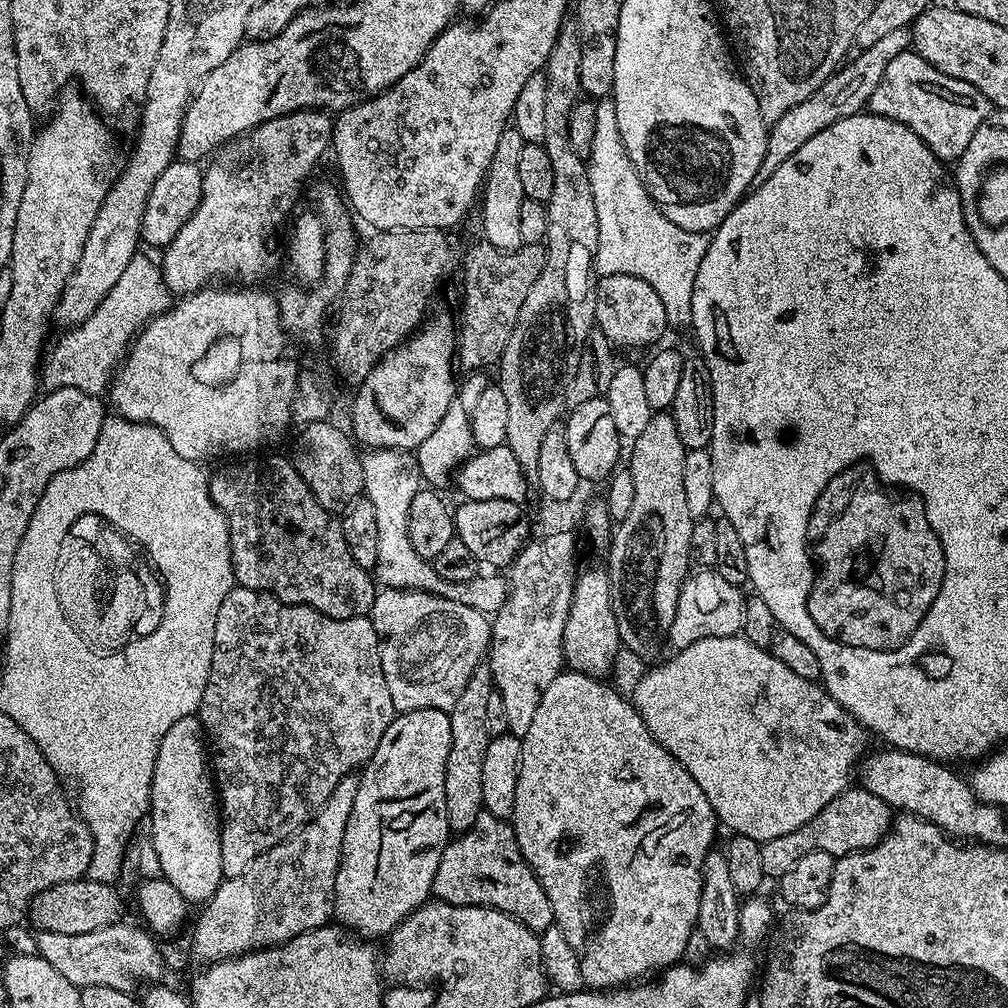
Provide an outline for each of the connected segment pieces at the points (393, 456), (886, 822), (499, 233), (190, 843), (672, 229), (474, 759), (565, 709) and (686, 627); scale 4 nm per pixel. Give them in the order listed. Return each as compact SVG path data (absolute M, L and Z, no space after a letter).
M377 448L375 450L365 451L362 459L364 461L363 495L370 498L370 503L374 505L378 521L378 562L374 569L374 579L377 585L385 588L404 588L413 594L433 592L433 594L436 595L433 597L450 604L470 606L474 610L485 614L495 614L499 612L500 607L504 605L506 599L505 577L503 580L500 574L492 574L496 576L478 574L472 578L470 582L446 582L446 578L442 578L438 574L438 570L434 570L432 561L422 558L422 554L418 554L418 552L414 550L414 546L410 546L410 532L408 530L408 523L410 522L410 502L414 502L414 494L418 494L422 487L417 457L413 455L411 451L403 448Z
M859 786L845 788L834 802L822 806L810 822L798 826L798 830L790 830L790 834L782 834L782 838L770 838L761 843L762 870L765 877L779 878L786 870L798 863L798 858L806 854L814 854L814 850L822 850L834 857L849 856L852 852L863 852L865 848L873 848L886 833L892 829L894 810L878 794L870 794L870 790Z
M509 126L502 130L502 138L498 138L498 146L494 149L494 158L484 176L482 195L478 200L483 243L494 246L500 252L513 252L522 244L522 202L525 198L518 161L524 144L522 134L518 134L516 128Z
M199 715L178 718L178 722L162 734L150 786L150 839L154 854L158 854L160 875L178 889L182 898L197 906L207 902L225 880L218 789L206 771L209 764L210 756L206 751L206 737Z
M600 98L595 101L596 113L594 114L594 134L592 135L592 145L590 146L590 154L586 158L588 165L588 177L590 178L590 190L594 194L594 210L598 210L598 242L594 249L594 272L597 277L609 276L610 274L630 274L642 278L642 282L650 282L650 286L654 286L654 291L658 294L658 299L662 301L663 308L666 309L666 318L669 325L673 329L687 329L692 323L692 299L694 298L694 278L698 274L698 266L702 266L702 258L706 258L706 250L708 249L709 237L703 232L691 232L690 230L682 230L682 226L678 226L674 222L670 222L670 218L666 218L660 211L657 204L652 201L652 195L646 190L646 186L640 180L640 176L634 170L634 166L630 162L630 158L626 154L626 146L622 142L622 134L618 130L618 114L616 113L616 104L610 98Z
M482 662L470 674L466 690L448 712L450 718L450 758L446 758L446 818L449 833L459 834L474 826L474 818L482 811L482 758L490 739L486 730L486 706L493 691L492 671Z
M564 670L554 678L554 682L550 682L550 686L546 686L546 694L542 694L542 702L538 702L538 710L534 710L530 730L526 730L520 742L522 758L518 770L518 794L514 794L514 814L510 821L524 861L531 866L542 890L546 890L546 898L550 898L555 927L566 934L566 942L570 942L580 963L584 983L592 990L627 986L681 963L686 950L686 938L697 931L696 919L702 898L704 863L708 853L713 851L715 844L712 843L716 840L716 828L718 829L716 811L710 806L706 794L702 794L702 786L698 786L698 782L694 782L694 778L686 774L684 767L653 738L650 730L646 730L631 699L624 697L623 700L610 685L604 683L608 682L581 672Z
M715 568L693 571L684 579L684 585L678 598L676 617L666 637L667 643L673 644L673 649L679 650L686 646L694 646L694 642L702 642L702 638L726 638L727 636L741 635L742 629L745 627L746 596L745 593L740 592L743 592L741 585L726 582L726 578L722 578L722 574L718 574Z

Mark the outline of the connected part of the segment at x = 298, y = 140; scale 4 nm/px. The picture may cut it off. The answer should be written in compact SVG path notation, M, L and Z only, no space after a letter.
M309 110L306 112L291 112L285 116L278 118L270 118L266 122L262 122L257 128L251 128L244 135L236 137L227 145L226 150L219 153L220 161L206 168L204 177L202 178L202 198L200 205L194 210L194 214L186 222L186 226L182 226L182 230L178 230L178 234L168 243L167 248L163 249L163 256L159 263L161 278L165 282L173 297L183 298L189 296L191 292L200 292L204 288L215 285L217 282L232 282L237 276L240 282L247 282L249 285L256 286L264 280L276 267L280 264L280 227L284 224L284 219L288 215L293 215L292 207L296 204L296 199L300 196L300 183L307 178L312 172L312 167L323 158L332 146L332 126L334 120L327 111Z

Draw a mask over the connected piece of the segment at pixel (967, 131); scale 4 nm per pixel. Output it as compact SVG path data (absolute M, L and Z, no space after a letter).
M914 50L898 54L886 66L886 74L874 94L870 94L867 111L874 116L890 118L894 122L902 122L938 159L945 162L955 162L970 146L970 138L978 131L978 126L993 111L994 106L970 82L962 82L958 78L950 78L942 74L942 70L934 70L926 58L922 58Z

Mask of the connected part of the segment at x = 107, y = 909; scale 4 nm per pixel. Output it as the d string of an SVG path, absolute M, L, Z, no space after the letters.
M87 878L50 886L50 890L42 890L42 894L32 900L31 927L50 934L90 934L111 924L119 924L122 920L120 911L123 910L124 904L116 890L111 884Z

